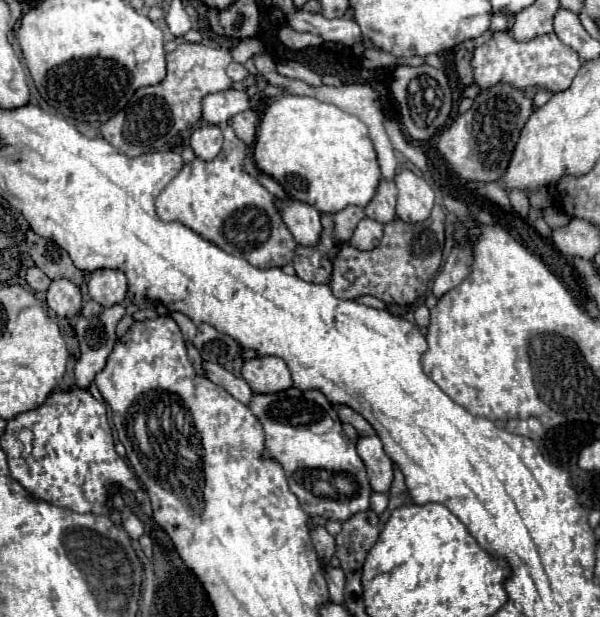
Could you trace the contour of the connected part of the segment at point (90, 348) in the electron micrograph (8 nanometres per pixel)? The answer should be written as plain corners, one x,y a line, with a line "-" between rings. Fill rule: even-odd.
87,301
83,305
83,311
77,317
77,325
75,325
77,341
79,341
79,347
81,347
81,357
75,365
75,387
89,389
95,375
105,367
105,361
107,361
107,357
109,357
109,353
115,345
115,327
117,327
117,323
123,315
125,315
123,305
101,307
97,301

